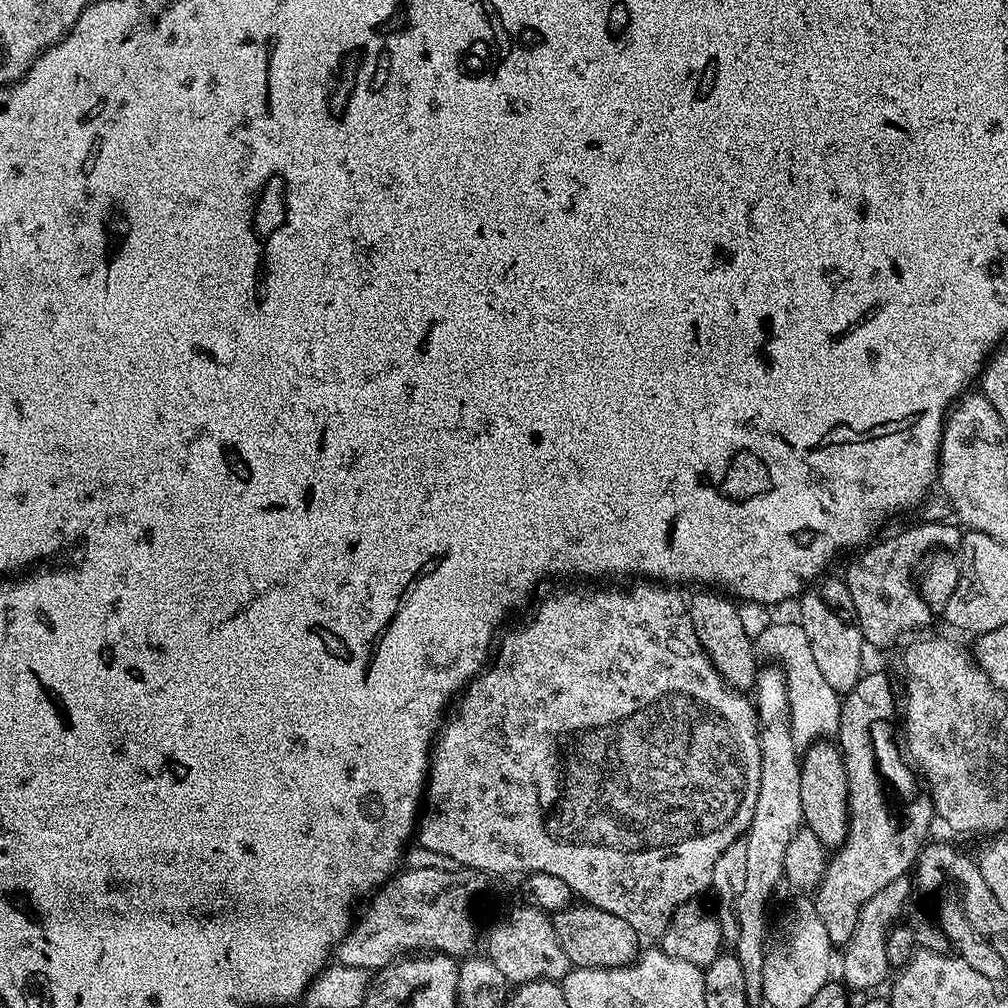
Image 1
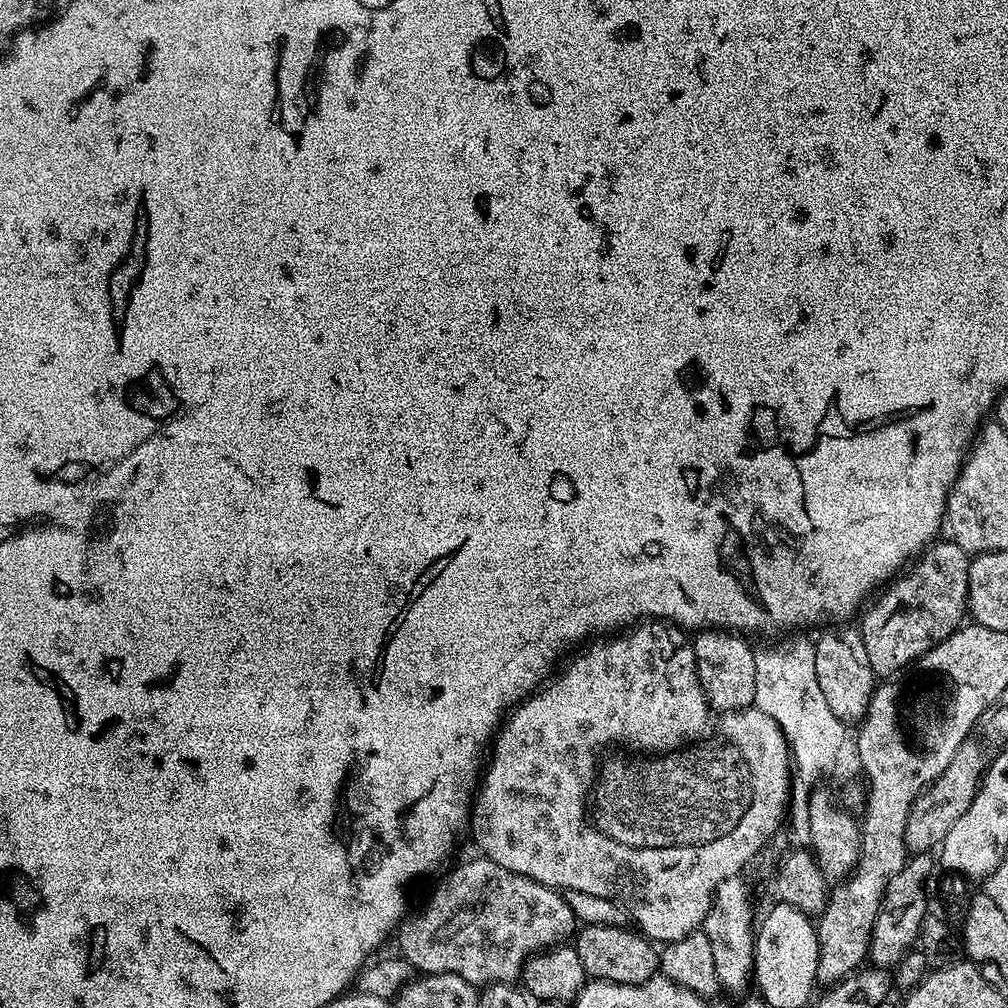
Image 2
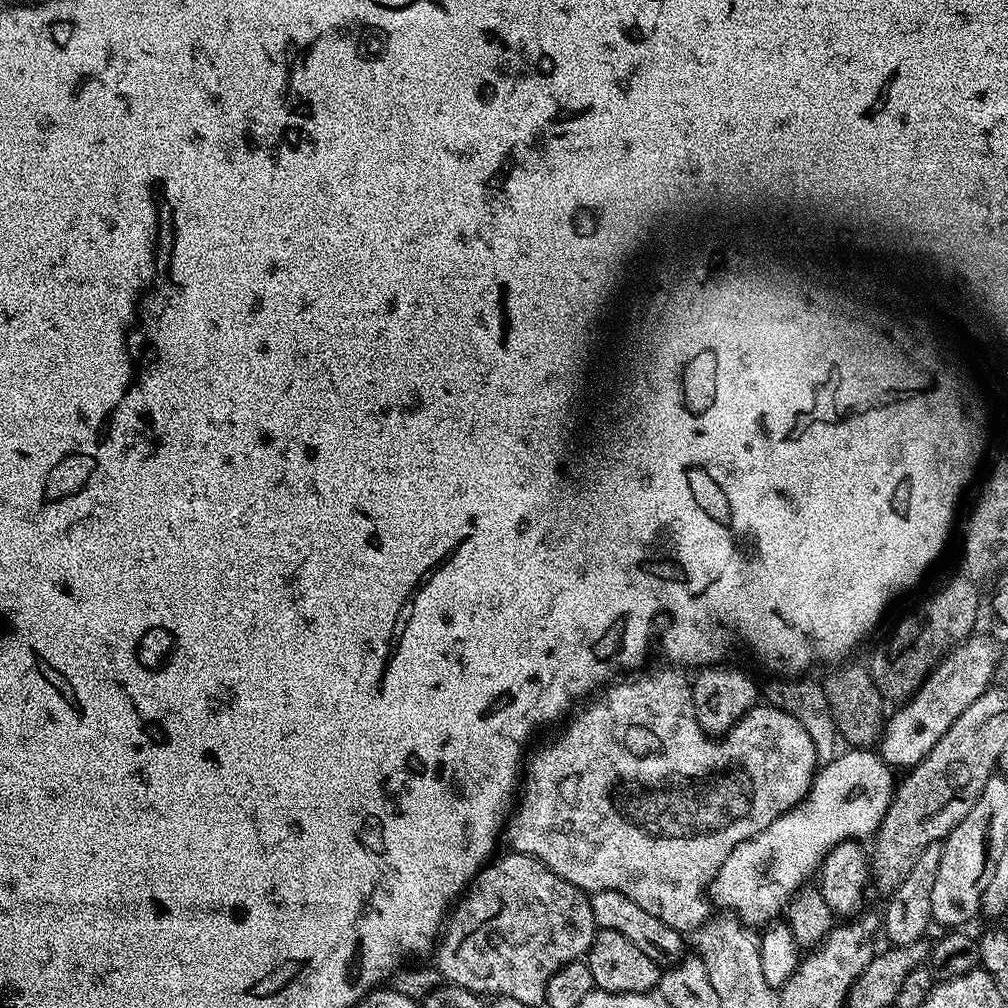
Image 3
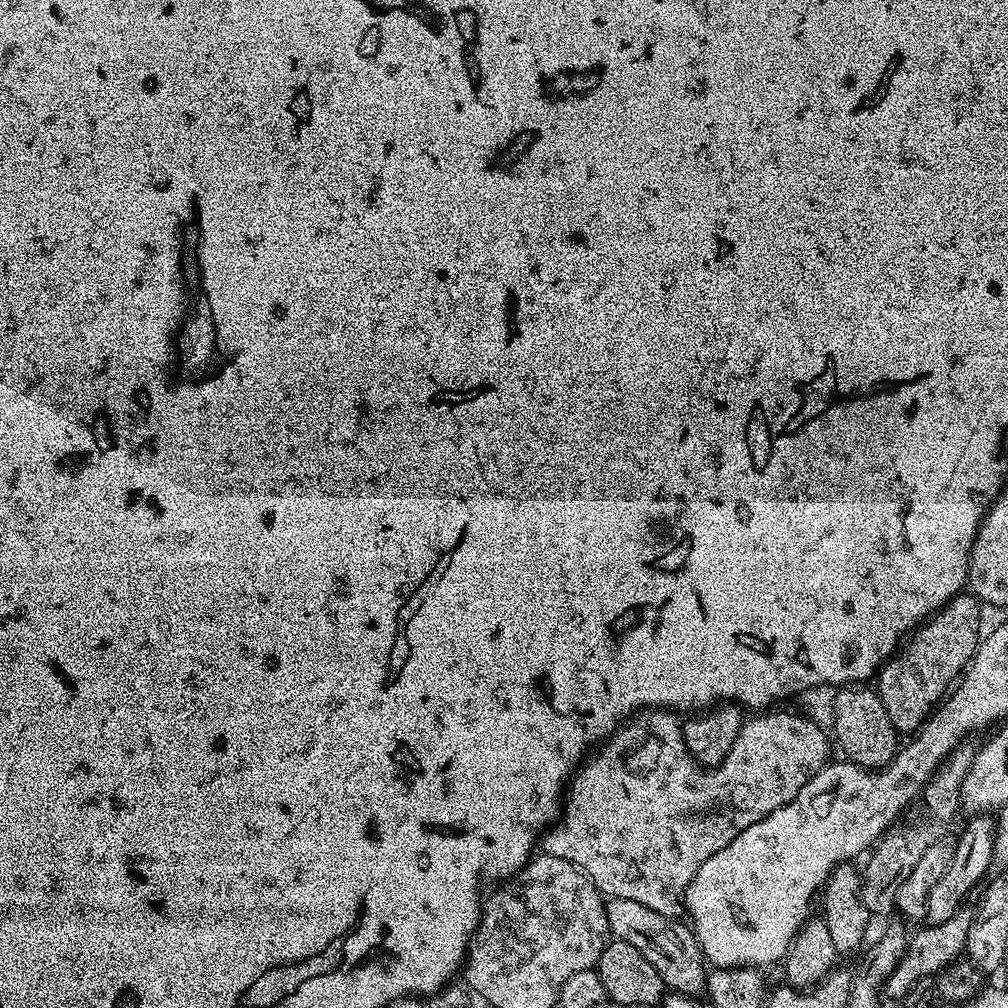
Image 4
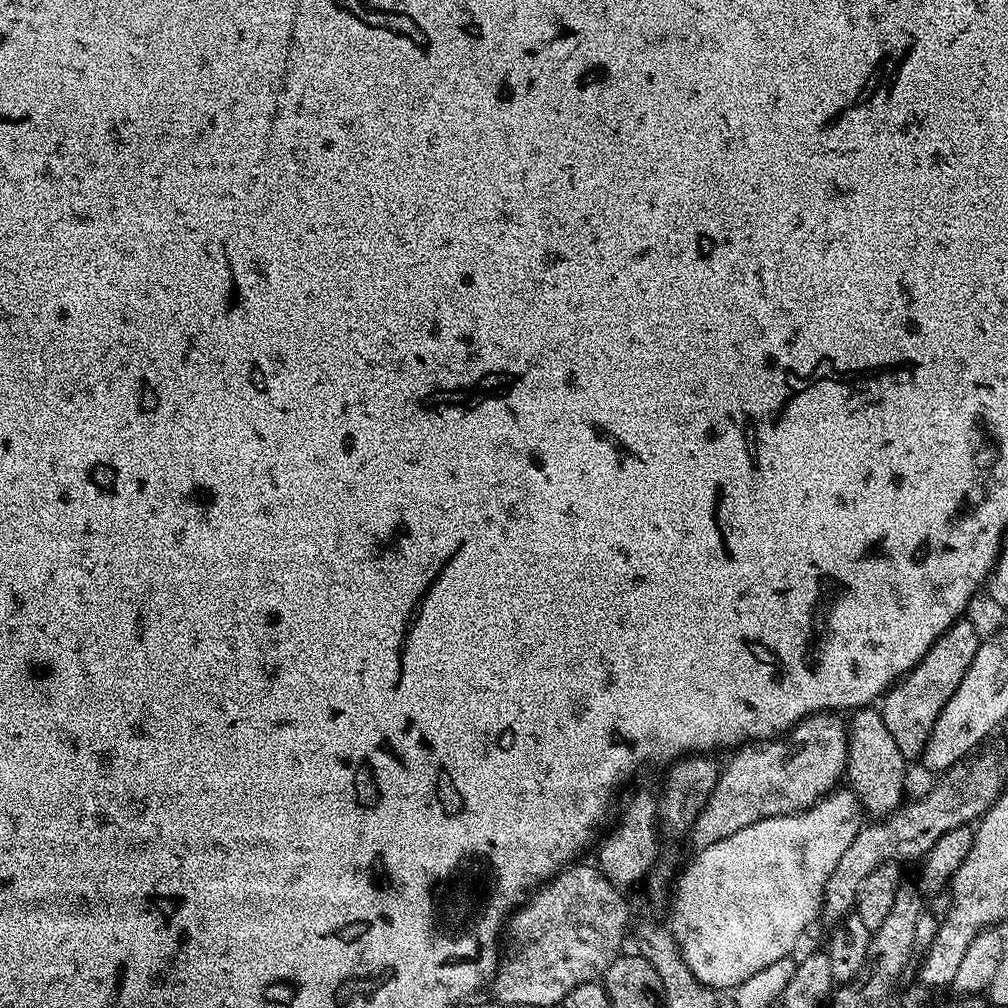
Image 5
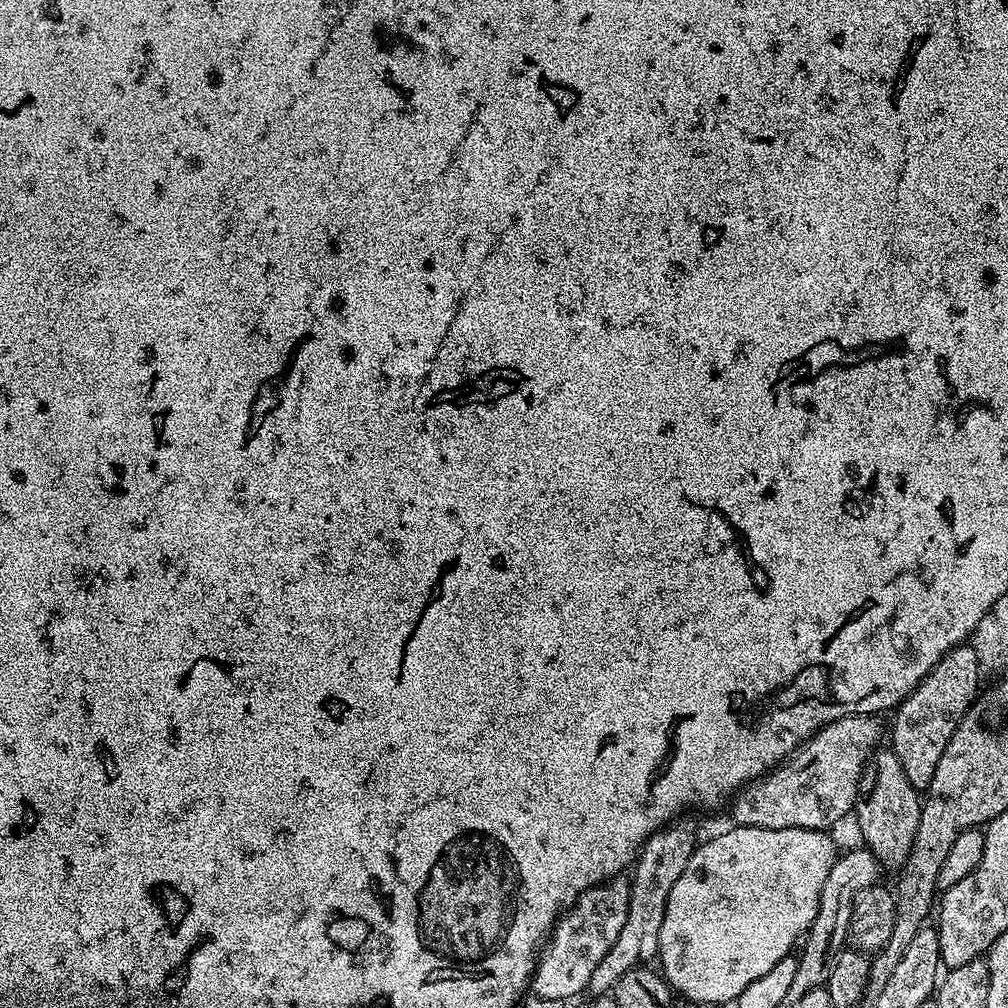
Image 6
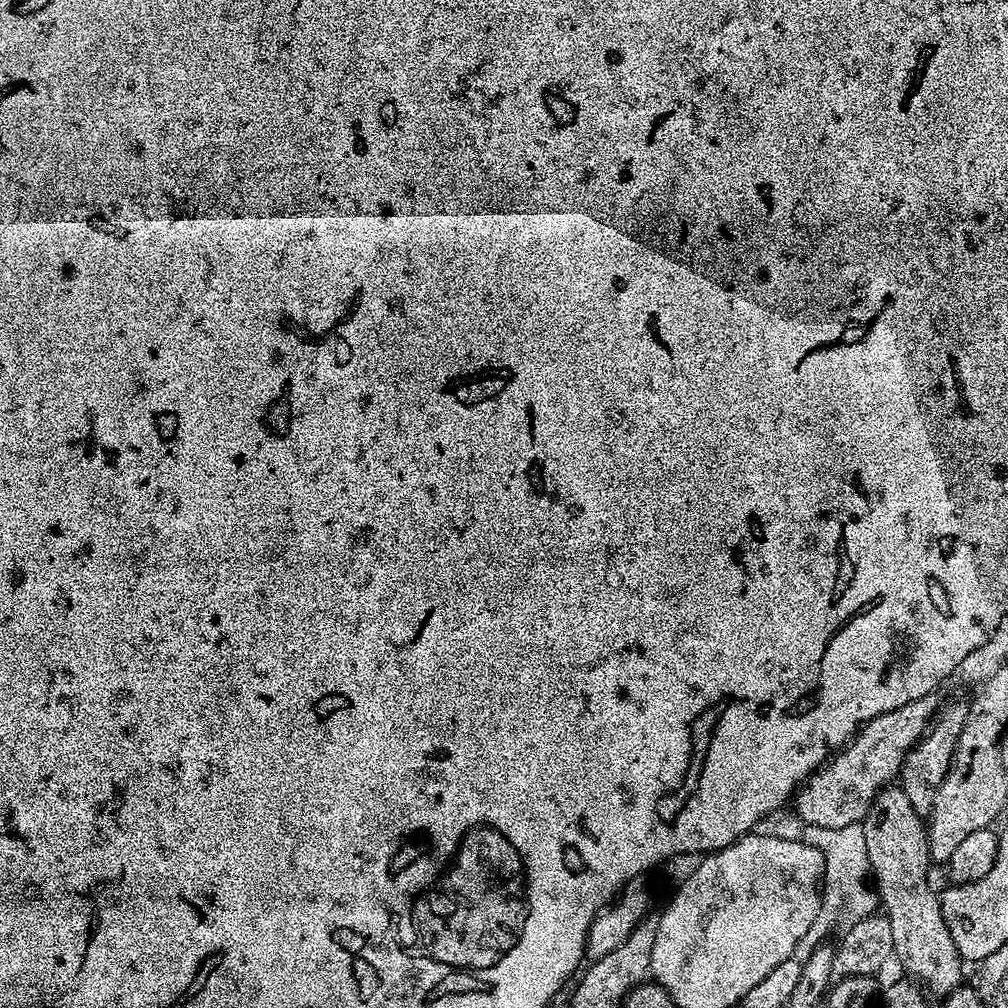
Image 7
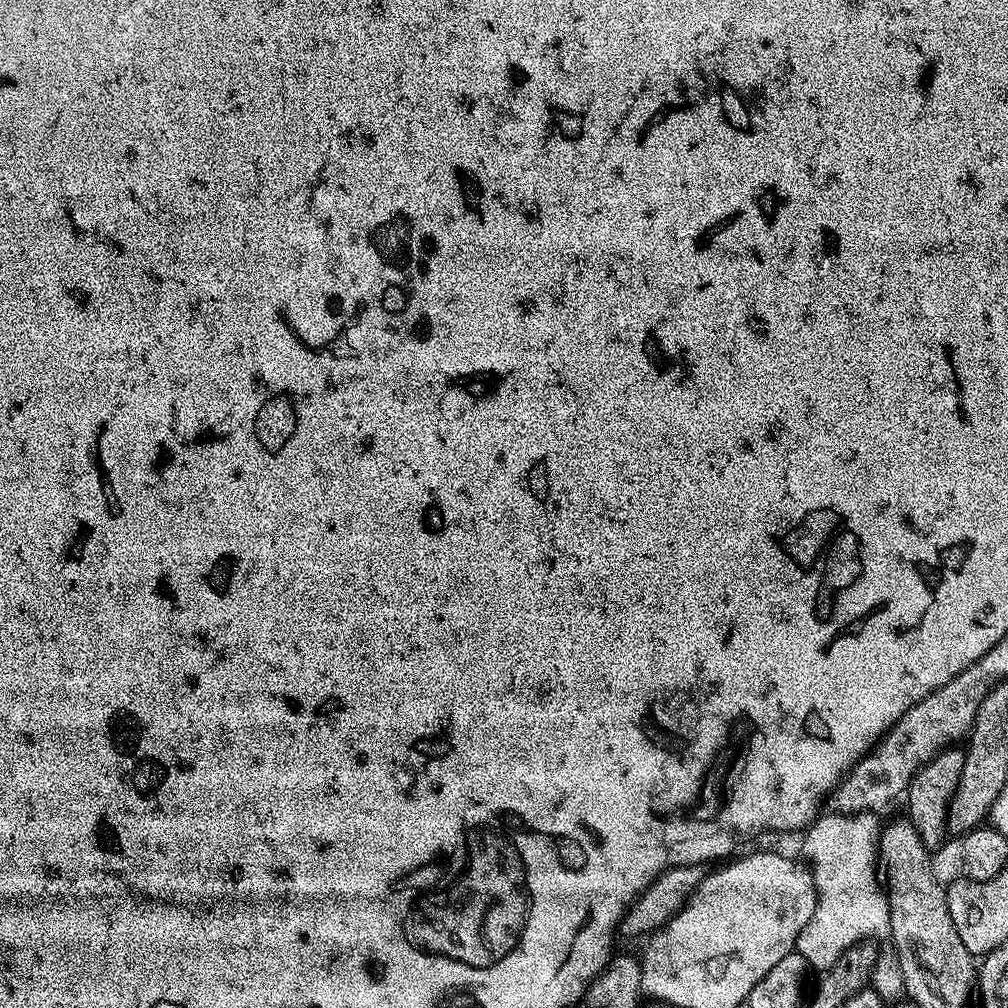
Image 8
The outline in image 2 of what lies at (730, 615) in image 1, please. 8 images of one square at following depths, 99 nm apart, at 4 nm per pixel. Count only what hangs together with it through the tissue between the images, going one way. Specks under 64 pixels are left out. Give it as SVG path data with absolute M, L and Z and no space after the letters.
M700 630L695 633L694 639L692 640L692 653L696 656L696 677L700 683L700 688L704 691L705 698L708 699L709 704L718 712L736 712L740 708L751 708L755 702L754 700L754 678L755 678L755 656L753 646L747 644L743 635L737 634L732 630Z

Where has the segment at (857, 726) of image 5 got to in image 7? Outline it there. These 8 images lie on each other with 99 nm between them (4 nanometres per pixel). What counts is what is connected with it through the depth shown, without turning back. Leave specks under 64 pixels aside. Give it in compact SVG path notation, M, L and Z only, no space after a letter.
M889 786L872 799L862 827L866 834L866 858L874 881L874 891L882 905L883 915L890 922L890 931L894 934L892 951L895 959L900 959L901 966L909 972L905 973L919 981L931 995L933 992L937 998L943 998L955 988L961 987L963 980L960 979L964 976L965 965L958 954L958 946L954 946L954 938L950 938L950 926L946 926L946 918L942 918L937 889L932 889L932 884L928 881L930 857L925 817L920 816L914 806L910 806L910 798L906 798L903 787Z

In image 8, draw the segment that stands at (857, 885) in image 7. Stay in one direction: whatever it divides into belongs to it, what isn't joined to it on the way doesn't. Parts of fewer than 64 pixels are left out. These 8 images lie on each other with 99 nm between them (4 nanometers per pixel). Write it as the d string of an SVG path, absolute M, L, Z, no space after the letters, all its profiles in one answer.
M874 812L831 815L821 815L803 833L804 856L812 863L816 905L810 922L798 934L795 951L816 970L829 968L848 948L868 942L864 940L887 937L890 926L888 897L878 879L876 862L881 817Z

